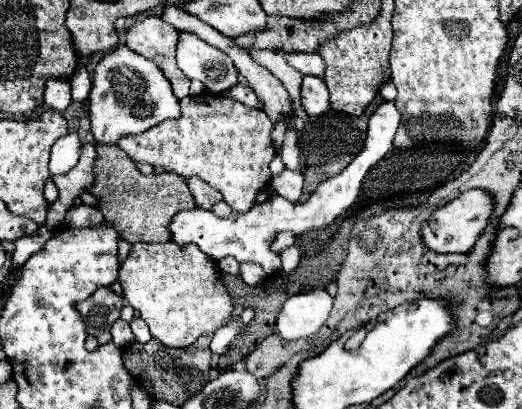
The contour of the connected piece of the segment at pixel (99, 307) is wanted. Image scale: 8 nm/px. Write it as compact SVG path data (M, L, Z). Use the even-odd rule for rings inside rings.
M98 288L88 300L78 304L78 312L86 324L86 332L96 336L100 344L110 342L110 326L120 318L124 298L112 288Z

